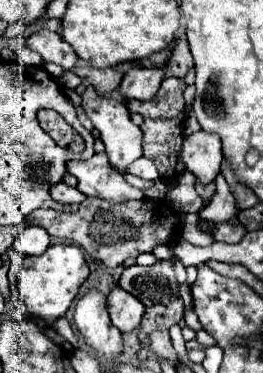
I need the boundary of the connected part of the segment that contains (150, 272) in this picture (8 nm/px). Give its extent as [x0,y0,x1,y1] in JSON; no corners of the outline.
[119,260,183,340]

